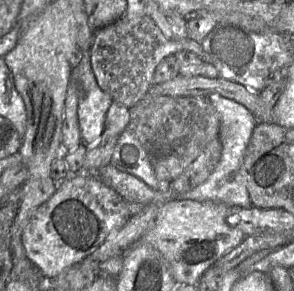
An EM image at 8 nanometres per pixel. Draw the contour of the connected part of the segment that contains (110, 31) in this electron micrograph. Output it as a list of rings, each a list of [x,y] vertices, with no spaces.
[[[122,16],[94,32],[90,49],[91,68],[100,89],[110,95],[113,101],[130,109],[147,95],[153,85],[154,71],[161,60],[181,50],[193,52],[203,61],[209,61],[200,43],[189,38],[166,38],[149,16],[135,19]]]

